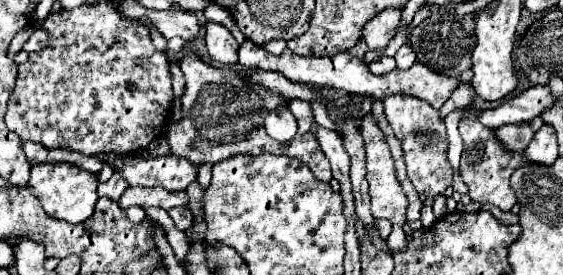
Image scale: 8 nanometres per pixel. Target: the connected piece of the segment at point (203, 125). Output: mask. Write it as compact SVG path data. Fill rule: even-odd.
M191 51L181 59L181 71L187 81L185 93L181 97L183 119L181 123L171 125L167 133L167 143L173 155L185 157L195 165L217 163L237 153L289 155L307 163L319 181L329 183L333 179L329 171L329 159L323 155L319 143L311 133L299 135L289 143L275 141L265 133L263 117L275 107L285 105L285 99L281 99L281 95L269 95L263 87L253 87L253 83L245 83L245 79L237 79L237 75L233 75L231 69L209 67Z

